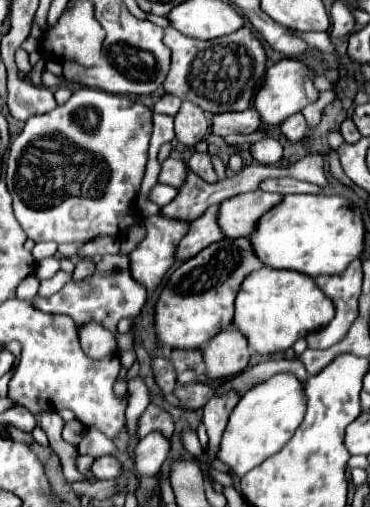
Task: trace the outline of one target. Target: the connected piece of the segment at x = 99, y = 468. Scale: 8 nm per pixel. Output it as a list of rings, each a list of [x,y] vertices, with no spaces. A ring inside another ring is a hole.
[[[103,456],[103,458],[97,458],[95,464],[93,464],[93,474],[99,478],[99,480],[121,480],[125,470],[123,470],[123,464],[113,458],[113,456]]]

